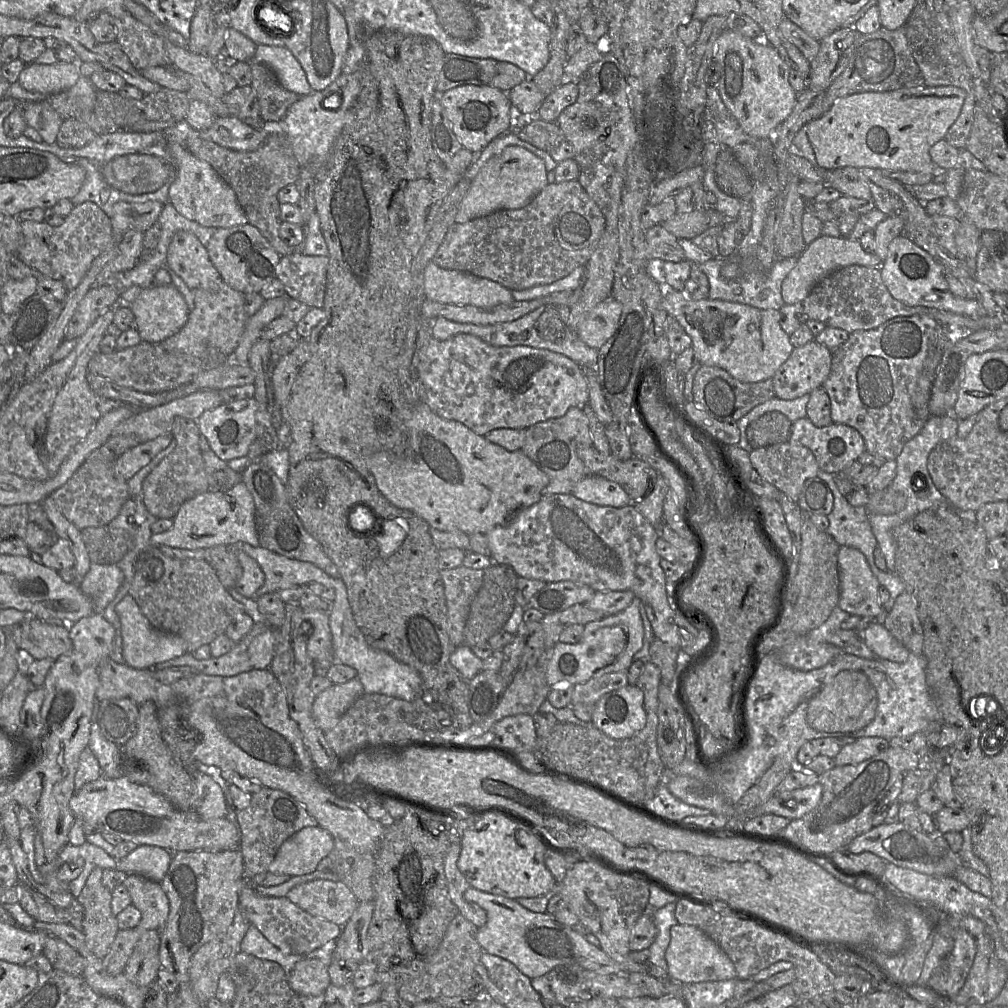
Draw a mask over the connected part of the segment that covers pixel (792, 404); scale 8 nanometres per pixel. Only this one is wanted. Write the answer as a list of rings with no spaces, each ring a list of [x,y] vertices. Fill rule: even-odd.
[[[805,394],[794,400],[782,400],[774,397],[753,408],[748,414],[736,422],[740,431],[740,441],[738,446],[749,454],[753,451],[747,441],[746,429],[751,422],[755,421],[767,412],[779,411],[787,416],[792,423],[798,419],[807,417],[806,406],[809,398],[810,394]]]

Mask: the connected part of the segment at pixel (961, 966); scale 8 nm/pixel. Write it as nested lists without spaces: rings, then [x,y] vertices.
[[[946,921],[936,925],[934,943],[927,954],[922,974],[916,984],[927,986],[943,997],[953,998],[964,986],[976,952],[976,940],[967,930],[950,925]]]

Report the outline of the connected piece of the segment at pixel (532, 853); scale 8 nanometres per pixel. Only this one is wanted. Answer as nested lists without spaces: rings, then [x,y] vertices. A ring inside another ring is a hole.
[[[497,813],[480,814],[474,819],[474,824],[463,834],[457,860],[458,870],[470,887],[512,900],[550,895],[554,892],[556,881],[545,866],[545,849],[525,827]]]

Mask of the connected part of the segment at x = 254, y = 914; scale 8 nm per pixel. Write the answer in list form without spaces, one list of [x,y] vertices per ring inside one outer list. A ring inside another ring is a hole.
[[[244,881],[241,885],[238,910],[250,925],[254,925],[271,944],[284,954],[306,956],[329,942],[335,942],[342,929],[333,922],[310,915],[286,897],[259,895],[248,881]]]

